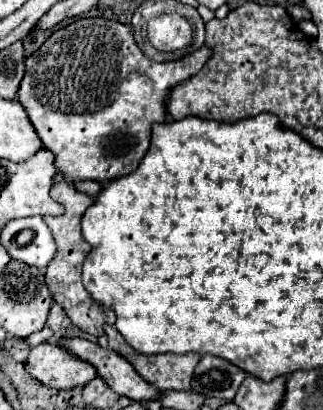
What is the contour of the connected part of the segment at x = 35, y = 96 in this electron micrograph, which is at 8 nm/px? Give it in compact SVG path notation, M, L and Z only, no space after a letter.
M101 17L77 19L63 29L57 29L33 55L25 59L25 75L19 85L17 101L25 107L43 147L55 155L55 167L65 179L107 183L137 169L149 149L151 125L165 121L167 91L189 79L189 75L195 75L207 59L209 49L203 45L181 61L155 63L135 45L133 33L127 25Z

